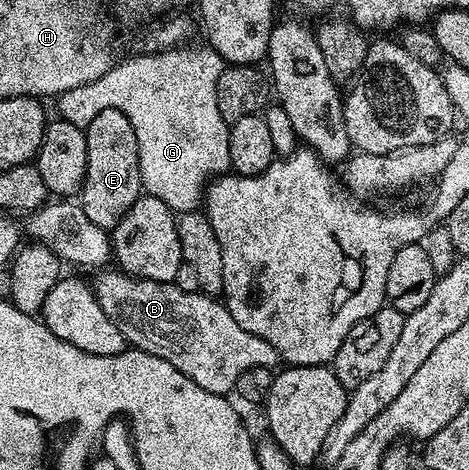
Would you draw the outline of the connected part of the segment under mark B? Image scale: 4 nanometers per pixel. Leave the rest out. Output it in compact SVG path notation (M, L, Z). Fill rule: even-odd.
M107 268L96 274L99 275L95 278L95 286L93 282L95 299L101 304L105 316L109 316L113 324L117 324L124 339L134 349L144 350L146 354L152 354L173 364L173 368L189 376L189 380L205 388L205 392L230 395L242 374L256 368L268 368L267 366L280 361L279 353L268 342L261 340L261 336L245 332L245 328L241 328L241 324L233 320L226 305L218 297L182 290L175 282L154 282L148 278L134 278L132 274L120 272L115 268Z

